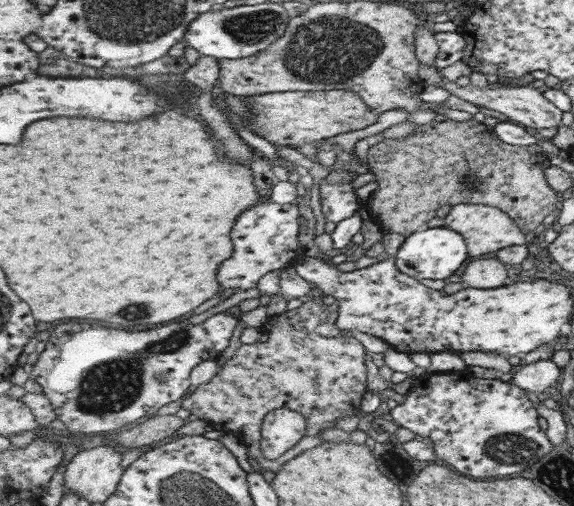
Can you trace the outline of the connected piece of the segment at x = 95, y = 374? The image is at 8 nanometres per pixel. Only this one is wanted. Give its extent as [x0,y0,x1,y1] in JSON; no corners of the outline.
[30,309,238,433]

